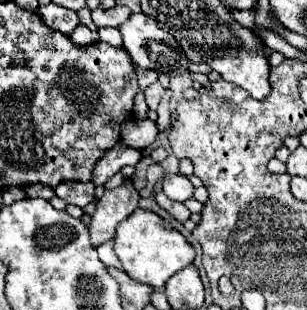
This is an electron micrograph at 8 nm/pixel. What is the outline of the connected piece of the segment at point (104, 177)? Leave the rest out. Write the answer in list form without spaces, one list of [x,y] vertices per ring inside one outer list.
[[[118,143],[114,149],[106,151],[102,159],[94,167],[92,181],[96,185],[104,185],[112,175],[116,175],[126,165],[136,165],[142,158],[140,150],[128,147],[126,143]]]

